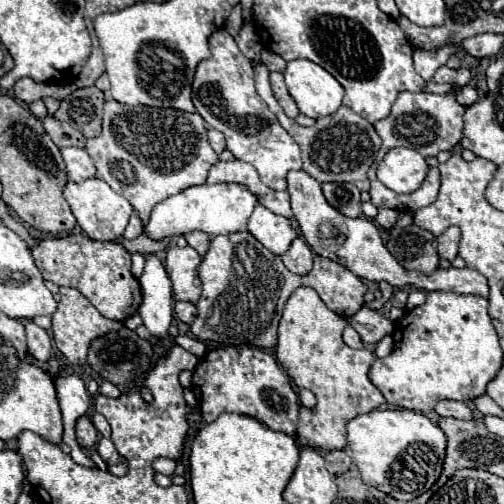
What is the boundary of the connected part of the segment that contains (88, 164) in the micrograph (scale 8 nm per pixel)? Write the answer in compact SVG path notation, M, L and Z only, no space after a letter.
M62 148L62 158L66 162L68 180L72 180L72 182L88 180L96 172L96 168L92 164L92 158L82 148Z

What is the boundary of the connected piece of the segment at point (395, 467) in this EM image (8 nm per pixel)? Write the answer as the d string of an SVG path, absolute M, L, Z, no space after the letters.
M372 410L348 422L346 454L358 466L362 480L396 500L414 500L432 488L444 464L446 436L422 412Z

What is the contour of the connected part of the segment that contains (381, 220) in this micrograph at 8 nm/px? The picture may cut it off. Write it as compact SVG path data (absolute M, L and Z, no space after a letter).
M379 208L378 216L376 216L376 222L380 224L380 226L384 226L384 228L390 228L390 226L394 226L394 222L398 220L398 210L390 210L390 208Z

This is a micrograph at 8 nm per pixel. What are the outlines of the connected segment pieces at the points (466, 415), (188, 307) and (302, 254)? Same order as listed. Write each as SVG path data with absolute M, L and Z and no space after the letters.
M440 400L434 410L440 416L448 416L448 418L456 418L456 420L472 420L474 418L472 410L464 402L456 402L456 400Z
M176 302L174 312L176 312L178 320L182 320L184 324L190 324L196 318L196 306L190 302Z
M296 238L290 244L288 252L282 254L284 266L290 272L294 272L294 274L308 274L312 270L312 260L314 260L312 250L310 250L310 246L302 238Z

